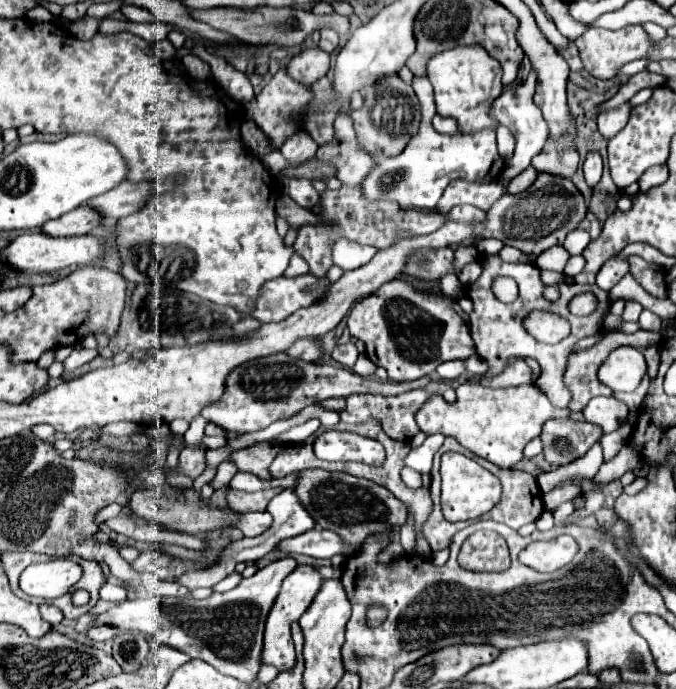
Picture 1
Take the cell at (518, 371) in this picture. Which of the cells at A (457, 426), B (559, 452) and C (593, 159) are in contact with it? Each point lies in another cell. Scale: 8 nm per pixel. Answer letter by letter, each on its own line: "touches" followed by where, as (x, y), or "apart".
A: touches (505, 387)
B: apart
C: apart

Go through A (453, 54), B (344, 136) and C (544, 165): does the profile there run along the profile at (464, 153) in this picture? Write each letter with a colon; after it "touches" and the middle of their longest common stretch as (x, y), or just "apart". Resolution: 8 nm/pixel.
A: touches (432, 92)
B: touches (369, 172)
C: apart

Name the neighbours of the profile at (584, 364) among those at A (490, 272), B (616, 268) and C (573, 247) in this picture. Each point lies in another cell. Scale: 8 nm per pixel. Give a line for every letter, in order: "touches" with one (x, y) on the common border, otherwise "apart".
A: touches (564, 379)
B: apart
C: apart

